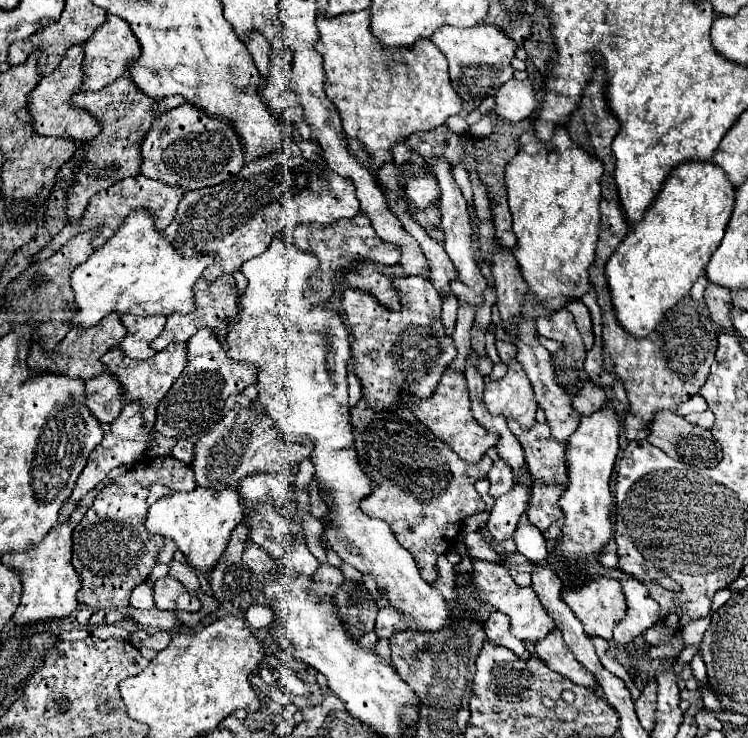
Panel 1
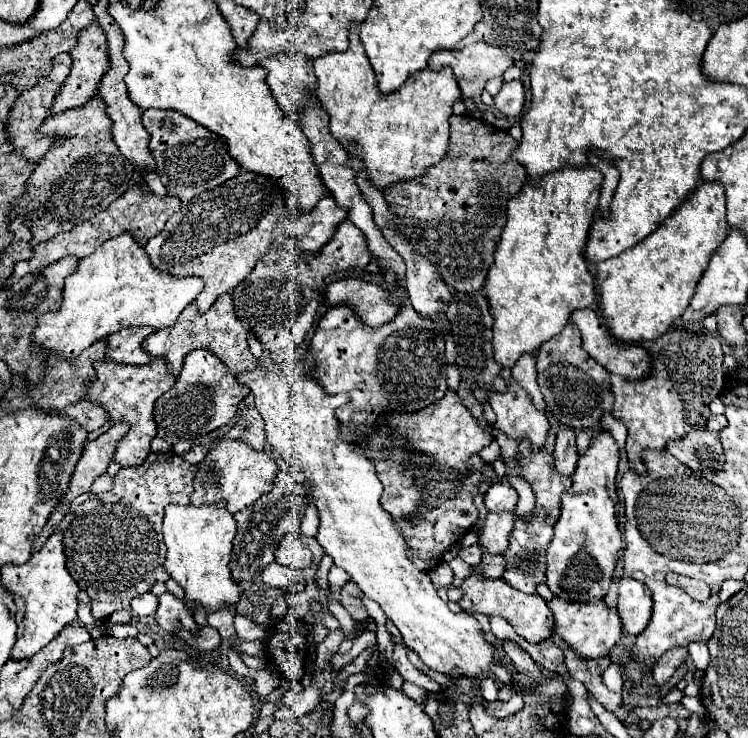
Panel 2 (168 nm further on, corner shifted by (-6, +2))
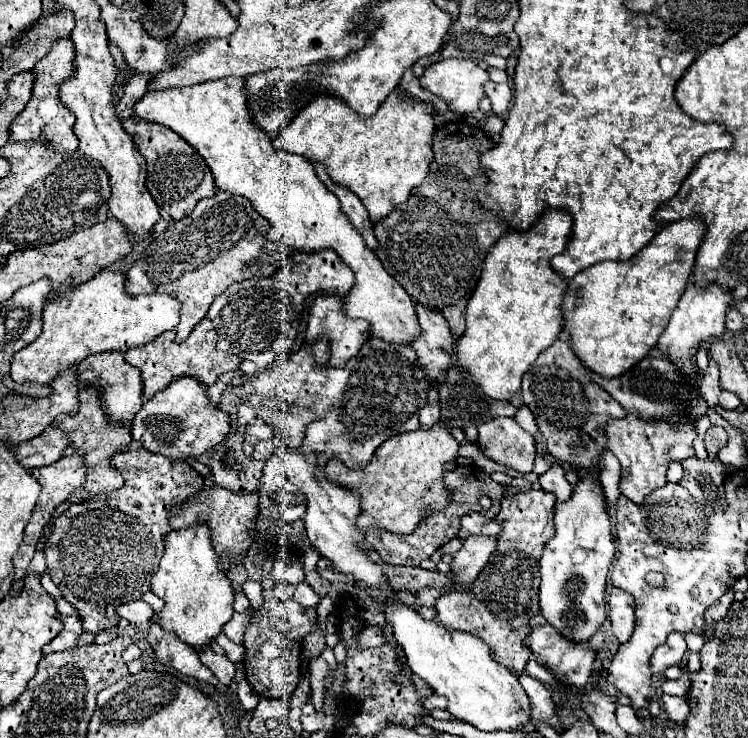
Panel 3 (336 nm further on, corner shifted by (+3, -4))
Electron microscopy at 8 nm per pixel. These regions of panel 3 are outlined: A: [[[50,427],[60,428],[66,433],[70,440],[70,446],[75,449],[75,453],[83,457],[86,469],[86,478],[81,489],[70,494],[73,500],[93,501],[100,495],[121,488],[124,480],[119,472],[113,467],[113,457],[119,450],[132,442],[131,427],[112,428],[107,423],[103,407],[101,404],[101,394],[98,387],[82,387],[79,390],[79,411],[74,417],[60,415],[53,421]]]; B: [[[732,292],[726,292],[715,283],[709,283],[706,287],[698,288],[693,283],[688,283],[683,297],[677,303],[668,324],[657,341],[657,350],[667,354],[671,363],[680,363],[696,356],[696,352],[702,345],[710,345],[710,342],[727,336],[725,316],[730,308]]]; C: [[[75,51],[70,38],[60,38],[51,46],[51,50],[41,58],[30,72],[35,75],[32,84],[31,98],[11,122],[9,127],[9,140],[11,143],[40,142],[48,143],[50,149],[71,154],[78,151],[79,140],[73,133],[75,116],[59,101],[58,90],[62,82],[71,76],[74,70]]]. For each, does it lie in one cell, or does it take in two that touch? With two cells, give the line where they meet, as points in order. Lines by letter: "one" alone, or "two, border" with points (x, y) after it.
A: one
B: one
C: one

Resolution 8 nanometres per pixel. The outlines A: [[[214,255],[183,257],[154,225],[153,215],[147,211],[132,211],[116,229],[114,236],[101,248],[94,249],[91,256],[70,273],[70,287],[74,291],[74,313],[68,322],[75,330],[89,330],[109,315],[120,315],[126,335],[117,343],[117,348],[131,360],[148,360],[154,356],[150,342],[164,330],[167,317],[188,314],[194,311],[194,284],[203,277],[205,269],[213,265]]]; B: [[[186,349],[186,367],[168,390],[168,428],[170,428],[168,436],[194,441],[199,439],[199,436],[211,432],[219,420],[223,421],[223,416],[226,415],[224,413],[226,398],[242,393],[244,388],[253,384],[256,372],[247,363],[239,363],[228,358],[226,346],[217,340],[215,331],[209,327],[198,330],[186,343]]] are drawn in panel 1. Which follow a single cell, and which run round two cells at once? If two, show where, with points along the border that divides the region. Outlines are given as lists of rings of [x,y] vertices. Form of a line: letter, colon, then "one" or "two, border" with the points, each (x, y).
A: two, border (120, 315), (134, 314), (144, 316), (160, 314), (167, 316)
B: one

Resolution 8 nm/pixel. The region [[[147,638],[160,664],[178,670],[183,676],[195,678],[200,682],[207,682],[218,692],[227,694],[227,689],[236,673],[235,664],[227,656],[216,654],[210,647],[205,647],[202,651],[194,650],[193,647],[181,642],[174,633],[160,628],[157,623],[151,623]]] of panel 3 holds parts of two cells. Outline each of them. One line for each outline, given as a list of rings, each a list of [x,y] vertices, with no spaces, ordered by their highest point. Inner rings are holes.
[[[151,623],[147,638],[160,664],[178,670],[183,676],[207,682],[218,692],[227,694],[228,688],[201,663],[200,651],[184,644],[174,633],[163,630],[157,623]]]
[[[205,647],[200,651],[200,660],[210,672],[214,672],[217,680],[220,680],[226,688],[229,688],[234,679],[236,668],[227,656],[216,654],[210,647]]]

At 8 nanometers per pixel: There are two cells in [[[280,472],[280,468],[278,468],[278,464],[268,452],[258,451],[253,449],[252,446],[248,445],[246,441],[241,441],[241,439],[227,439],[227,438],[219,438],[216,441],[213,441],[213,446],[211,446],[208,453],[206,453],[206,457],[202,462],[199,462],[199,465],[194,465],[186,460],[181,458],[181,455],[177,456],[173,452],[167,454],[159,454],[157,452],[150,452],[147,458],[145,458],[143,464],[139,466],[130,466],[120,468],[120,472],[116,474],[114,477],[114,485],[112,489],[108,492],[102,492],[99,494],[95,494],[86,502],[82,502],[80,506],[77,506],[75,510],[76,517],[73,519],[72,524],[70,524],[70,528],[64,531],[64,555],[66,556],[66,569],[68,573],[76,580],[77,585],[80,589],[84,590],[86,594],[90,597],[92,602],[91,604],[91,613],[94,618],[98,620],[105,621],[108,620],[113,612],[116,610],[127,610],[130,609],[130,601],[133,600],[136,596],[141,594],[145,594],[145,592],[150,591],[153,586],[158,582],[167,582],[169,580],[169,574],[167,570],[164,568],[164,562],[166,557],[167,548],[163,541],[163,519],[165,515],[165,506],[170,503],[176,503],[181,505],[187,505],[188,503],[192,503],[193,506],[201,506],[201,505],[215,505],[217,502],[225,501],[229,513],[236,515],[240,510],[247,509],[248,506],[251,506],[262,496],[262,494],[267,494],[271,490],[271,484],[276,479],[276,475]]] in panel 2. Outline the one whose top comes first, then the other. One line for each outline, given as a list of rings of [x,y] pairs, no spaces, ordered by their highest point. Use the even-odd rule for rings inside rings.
[[[219,438],[213,441],[206,457],[199,462],[193,481],[191,503],[193,506],[201,506],[225,501],[229,513],[236,515],[271,490],[271,484],[278,472],[280,468],[268,452],[253,449],[241,439]]]
[[[150,452],[143,464],[120,468],[114,477],[114,485],[108,492],[95,494],[82,502],[75,510],[76,517],[70,528],[64,531],[64,555],[66,569],[76,580],[80,589],[90,597],[91,613],[94,618],[108,620],[116,610],[130,609],[130,601],[150,591],[158,582],[167,582],[169,574],[164,568],[167,548],[163,541],[163,519],[165,506],[170,503],[191,503],[193,481],[198,465],[186,462],[173,452],[159,454]]]

